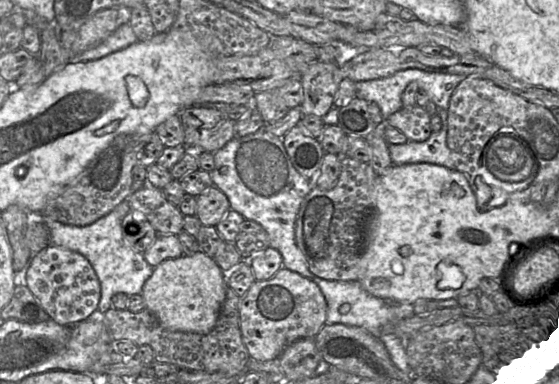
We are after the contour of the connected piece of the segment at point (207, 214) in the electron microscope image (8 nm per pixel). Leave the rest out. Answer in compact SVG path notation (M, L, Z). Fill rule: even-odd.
M212 185L197 196L196 216L206 226L216 226L230 210L230 203L220 189Z

